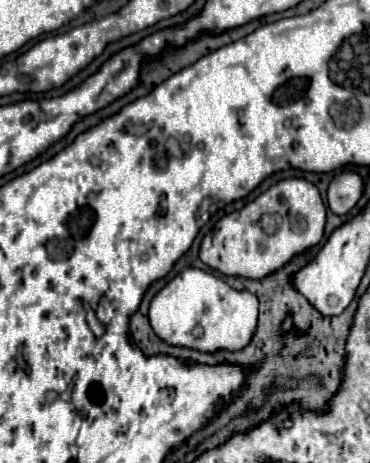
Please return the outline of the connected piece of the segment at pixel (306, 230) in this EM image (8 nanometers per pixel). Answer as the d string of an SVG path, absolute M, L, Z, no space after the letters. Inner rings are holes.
M286 178L276 182L274 186L270 186L266 192L262 192L258 198L254 198L252 202L248 202L242 210L236 210L224 218L220 218L212 230L204 236L202 244L200 244L200 260L204 264L208 264L210 268L228 274L228 276L246 276L246 278L264 278L266 274L278 270L280 266L284 266L294 254L300 254L302 250L314 246L320 242L322 234L324 234L324 224L326 224L326 208L322 202L322 196L318 192L318 188L308 182L306 178ZM274 214L274 226L272 232L264 230L262 226L262 218L264 216L272 216Z

